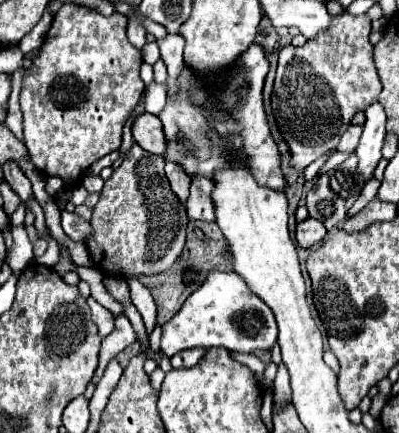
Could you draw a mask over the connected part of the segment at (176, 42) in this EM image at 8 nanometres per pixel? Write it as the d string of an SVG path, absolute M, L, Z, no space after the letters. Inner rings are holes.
M172 34L172 36L166 36L166 38L158 40L158 46L160 46L160 58L166 62L168 90L176 92L178 88L176 88L174 80L180 74L180 68L182 68L184 62L184 38L180 34Z

